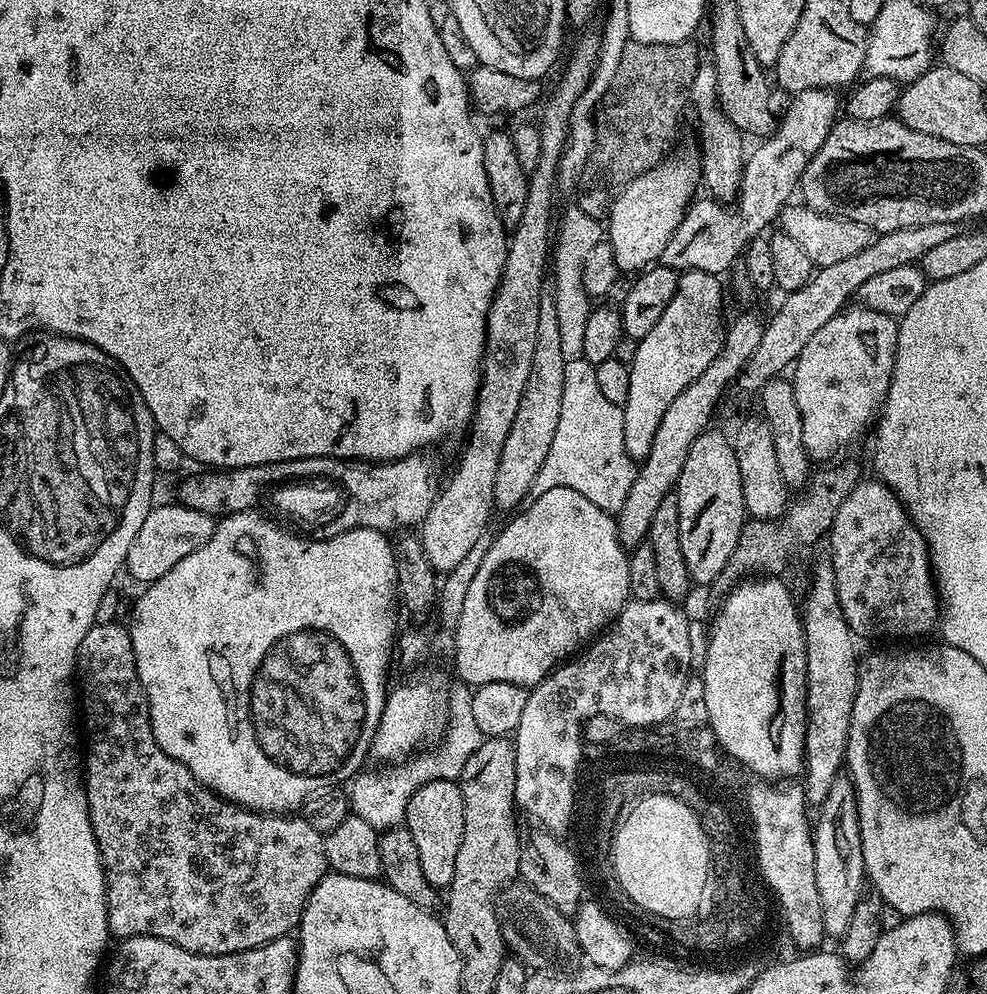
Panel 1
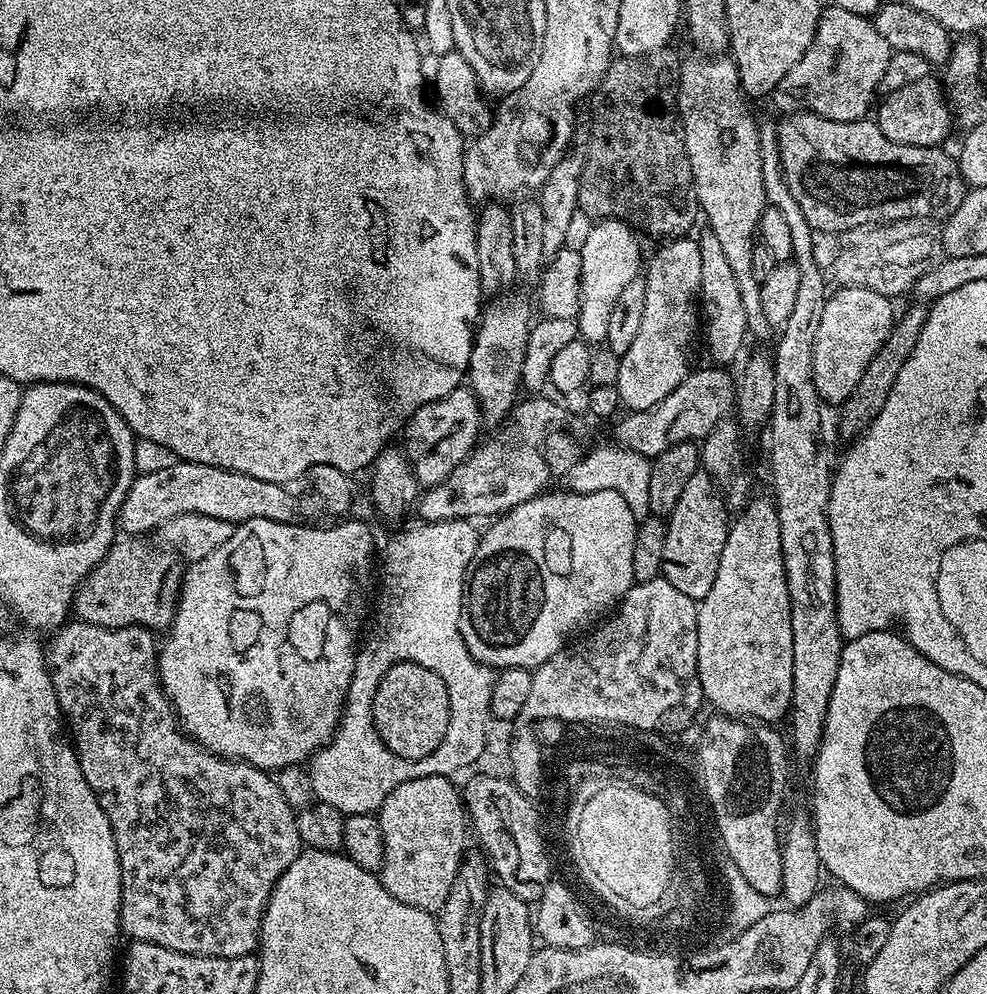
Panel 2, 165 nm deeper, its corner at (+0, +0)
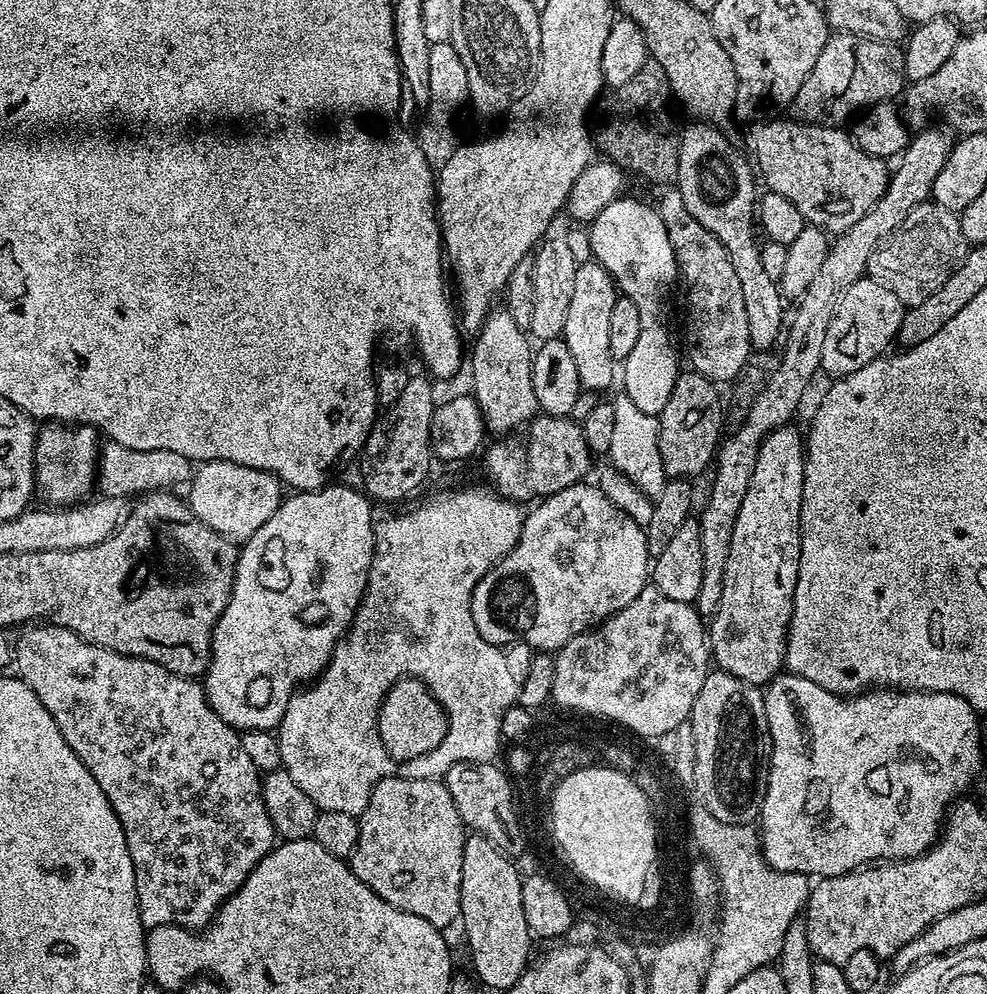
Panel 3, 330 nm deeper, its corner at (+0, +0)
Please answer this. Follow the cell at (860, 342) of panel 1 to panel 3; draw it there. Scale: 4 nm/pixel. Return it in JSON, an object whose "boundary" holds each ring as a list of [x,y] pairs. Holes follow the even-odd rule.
{"boundary":[[[867,278],[854,282],[854,286],[842,294],[834,318],[826,330],[826,342],[822,342],[820,359],[823,375],[828,375],[828,378],[849,376],[854,374],[854,370],[862,370],[862,366],[883,357],[889,351],[888,343],[900,335],[905,311],[904,303],[890,294],[886,286],[878,286],[878,282]]]}

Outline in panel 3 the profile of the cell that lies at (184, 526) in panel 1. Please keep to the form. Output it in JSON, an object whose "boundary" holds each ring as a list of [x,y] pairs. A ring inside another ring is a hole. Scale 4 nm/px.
{"boundary":[[[225,460],[203,461],[193,471],[186,491],[186,503],[192,513],[207,528],[233,542],[251,538],[267,522],[270,514],[278,510],[282,499],[282,485],[276,477],[268,472],[254,470],[250,466],[238,466]]]}

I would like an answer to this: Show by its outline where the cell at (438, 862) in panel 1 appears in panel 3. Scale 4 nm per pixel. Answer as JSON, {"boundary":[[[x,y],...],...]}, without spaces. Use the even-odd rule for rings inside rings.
{"boundary":[[[399,774],[395,776],[387,776],[384,780],[379,780],[372,788],[370,800],[366,806],[366,810],[358,817],[360,829],[358,830],[358,842],[356,849],[353,850],[350,857],[350,867],[352,873],[362,882],[366,882],[366,886],[370,886],[370,890],[374,890],[374,894],[378,894],[378,898],[382,898],[390,906],[394,906],[398,910],[406,910],[406,914],[418,914],[418,918],[426,918],[426,922],[430,922],[436,928],[448,930],[448,927],[454,925],[460,918],[460,899],[462,898],[462,850],[464,849],[464,841],[466,839],[465,820],[460,816],[460,811],[456,805],[456,798],[450,794],[450,790],[439,779],[430,780],[411,780],[410,778],[402,778]]]}

